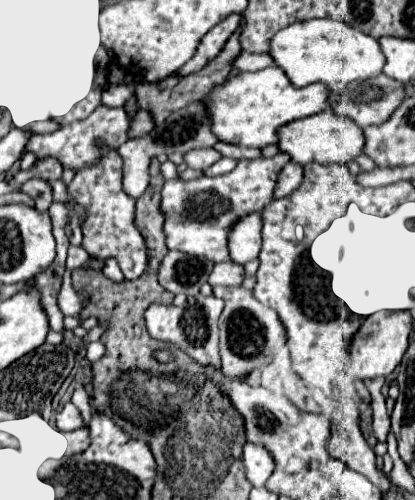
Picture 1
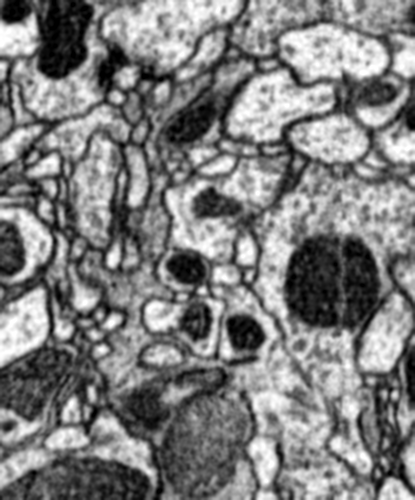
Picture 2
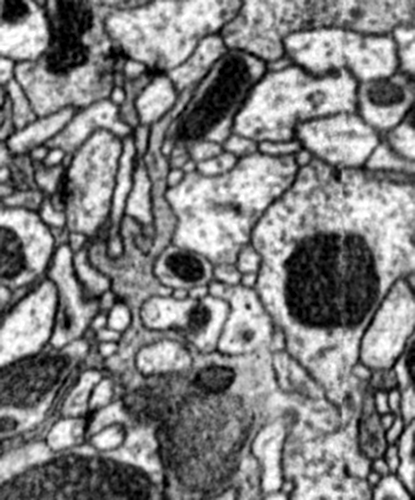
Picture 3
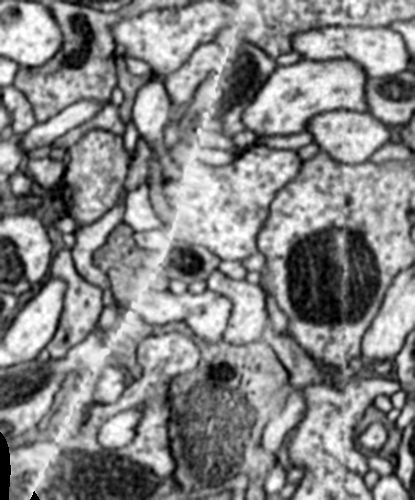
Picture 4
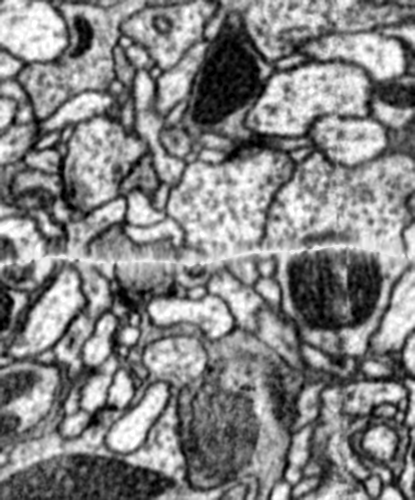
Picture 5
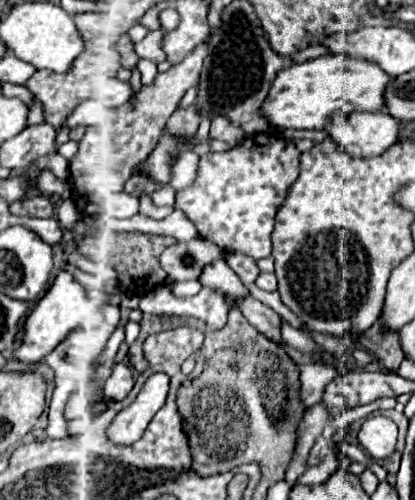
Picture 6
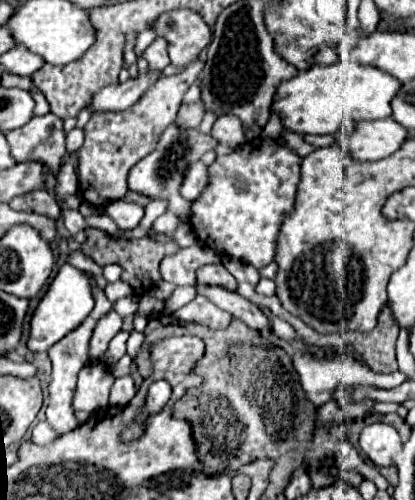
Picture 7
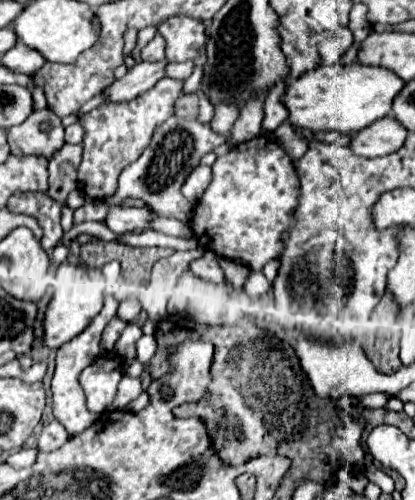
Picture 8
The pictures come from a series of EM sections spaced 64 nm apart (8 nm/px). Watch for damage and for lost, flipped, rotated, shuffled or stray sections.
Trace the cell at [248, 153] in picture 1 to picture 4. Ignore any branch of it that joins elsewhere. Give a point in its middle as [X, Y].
[245, 141]

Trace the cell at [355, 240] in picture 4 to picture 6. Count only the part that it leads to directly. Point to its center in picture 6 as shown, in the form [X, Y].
[338, 237]

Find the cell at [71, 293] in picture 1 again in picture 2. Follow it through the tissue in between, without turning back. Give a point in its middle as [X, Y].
[85, 299]

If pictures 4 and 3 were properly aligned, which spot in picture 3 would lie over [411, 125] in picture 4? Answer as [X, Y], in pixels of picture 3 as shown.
[409, 129]

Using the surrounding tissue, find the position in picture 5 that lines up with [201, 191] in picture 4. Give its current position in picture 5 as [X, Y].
[196, 196]

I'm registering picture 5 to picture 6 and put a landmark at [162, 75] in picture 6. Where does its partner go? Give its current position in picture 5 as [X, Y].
[156, 81]

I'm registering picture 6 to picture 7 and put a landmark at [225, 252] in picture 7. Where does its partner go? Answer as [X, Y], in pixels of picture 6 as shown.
[226, 246]

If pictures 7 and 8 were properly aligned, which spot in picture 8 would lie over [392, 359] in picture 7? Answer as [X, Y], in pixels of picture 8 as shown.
[397, 359]

